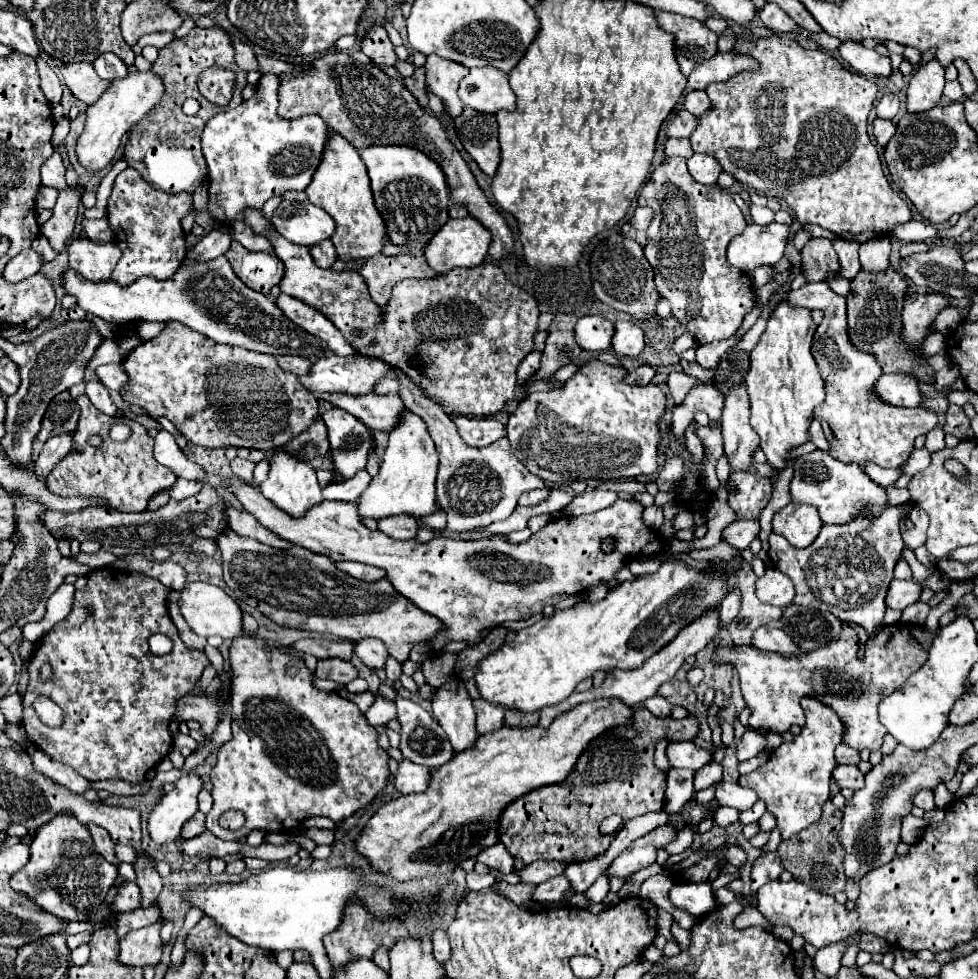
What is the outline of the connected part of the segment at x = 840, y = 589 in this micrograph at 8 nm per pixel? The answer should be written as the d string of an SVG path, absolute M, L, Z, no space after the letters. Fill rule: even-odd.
M890 506L884 516L876 520L854 520L838 526L822 526L820 536L808 548L794 548L786 538L770 534L770 562L780 572L788 574L796 588L796 604L820 608L840 616L844 622L856 622L866 628L872 638L880 626L884 626L884 598L888 584L892 582L892 570L900 560L904 542L900 536L900 520L910 512L908 508ZM850 566L856 568L856 576L850 578Z

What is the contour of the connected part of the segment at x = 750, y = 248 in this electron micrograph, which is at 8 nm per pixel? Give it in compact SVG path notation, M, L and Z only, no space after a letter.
M770 222L768 226L750 224L728 246L728 262L744 272L758 266L772 266L784 256L790 226Z

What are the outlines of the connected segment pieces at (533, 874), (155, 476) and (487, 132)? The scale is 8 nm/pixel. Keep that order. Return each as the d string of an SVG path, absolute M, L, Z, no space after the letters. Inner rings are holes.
M536 860L528 866L524 866L524 870L520 870L522 882L534 882L534 884L542 884L554 876L564 874L564 870L568 868L568 862L544 862L544 860Z
M84 394L78 396L76 402L80 406L80 428L76 428L72 436L72 450L68 452L68 456L60 460L48 474L46 478L48 488L52 488L52 492L62 496L78 496L78 494L104 496L106 500L110 500L112 508L124 508L124 512L144 512L148 500L154 494L168 490L176 482L176 474L170 468L156 462L152 454L154 440L148 436L146 428L140 422L120 418L122 422L130 424L132 436L126 442L114 442L110 440L108 430L114 422L118 422L118 418L106 416L100 410L96 410L88 400L88 396ZM92 434L102 438L100 448L88 444L88 438Z
M464 108L462 114L454 120L454 128L464 150L472 156L480 170L492 178L500 162L498 124L494 114L480 114Z

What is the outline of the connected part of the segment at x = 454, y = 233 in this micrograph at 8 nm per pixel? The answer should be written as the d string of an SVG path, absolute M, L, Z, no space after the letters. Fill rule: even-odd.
M470 216L460 218L460 220L448 220L448 224L444 224L432 236L432 240L424 246L424 258L426 258L428 266L432 270L436 270L438 274L444 274L452 268L468 268L472 264L484 262L490 240L492 240L492 236L488 236L488 230L484 226L480 226L478 220L470 220Z

